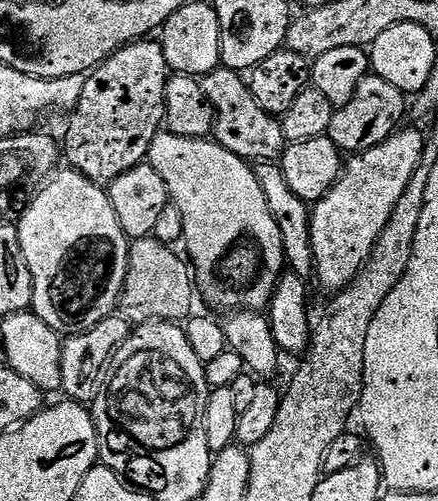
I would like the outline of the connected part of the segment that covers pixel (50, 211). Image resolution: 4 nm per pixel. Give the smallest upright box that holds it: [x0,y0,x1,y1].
[16,170,131,338]

